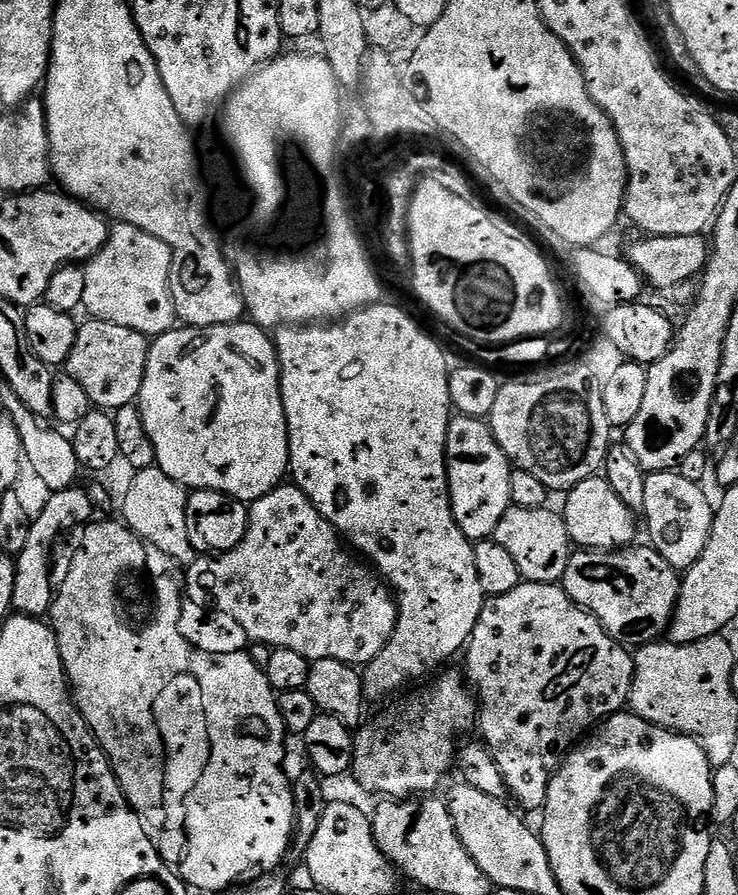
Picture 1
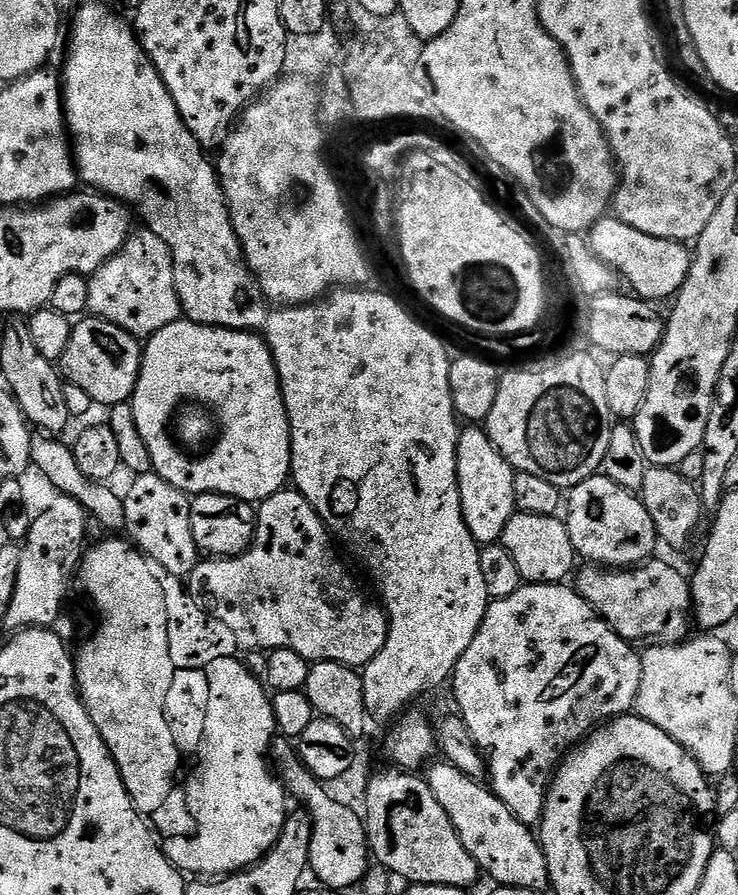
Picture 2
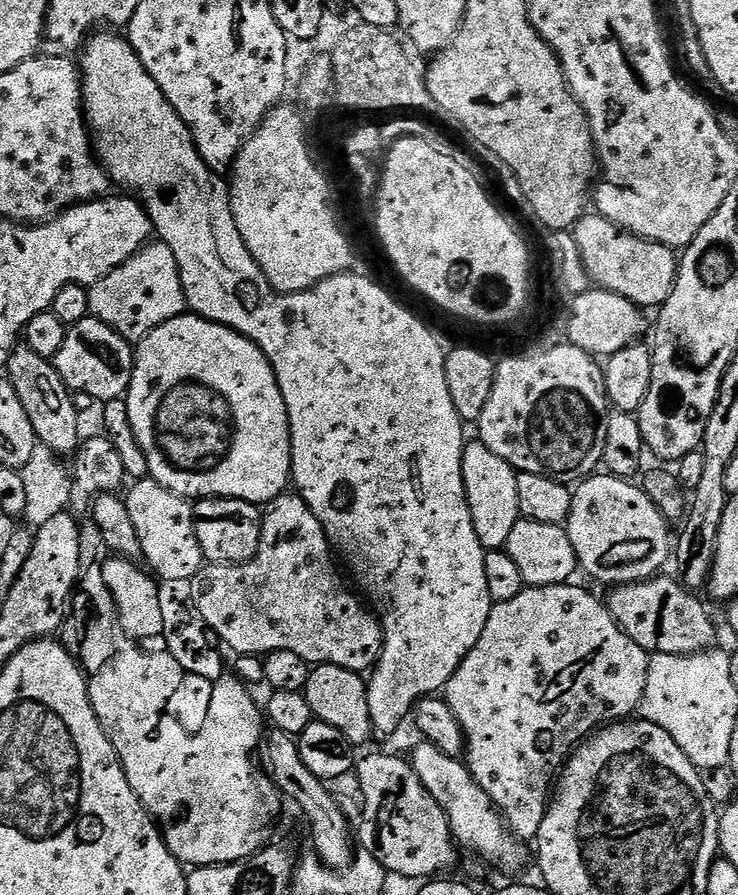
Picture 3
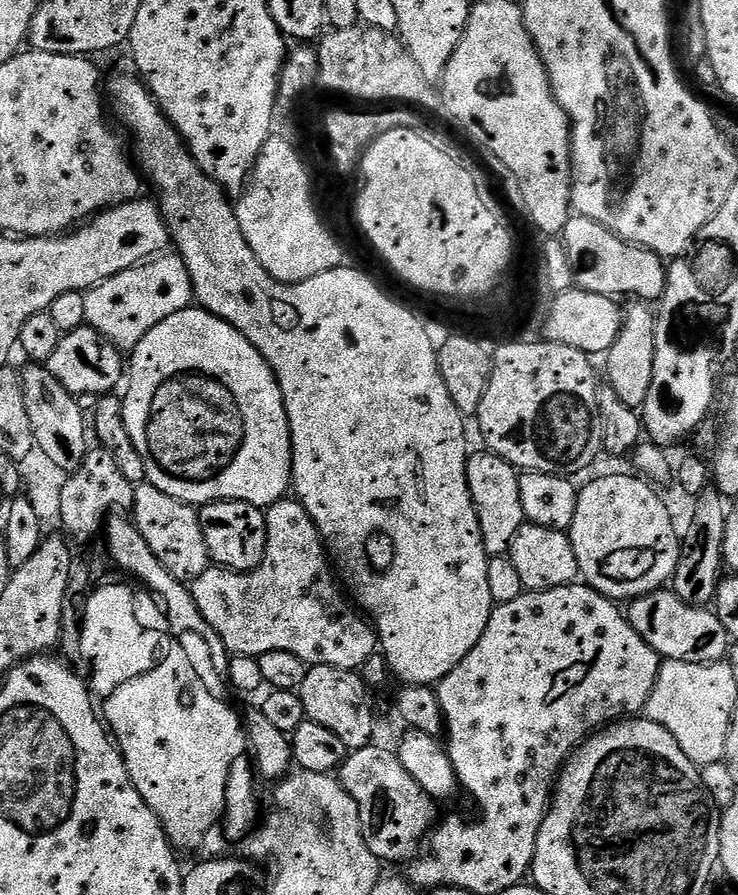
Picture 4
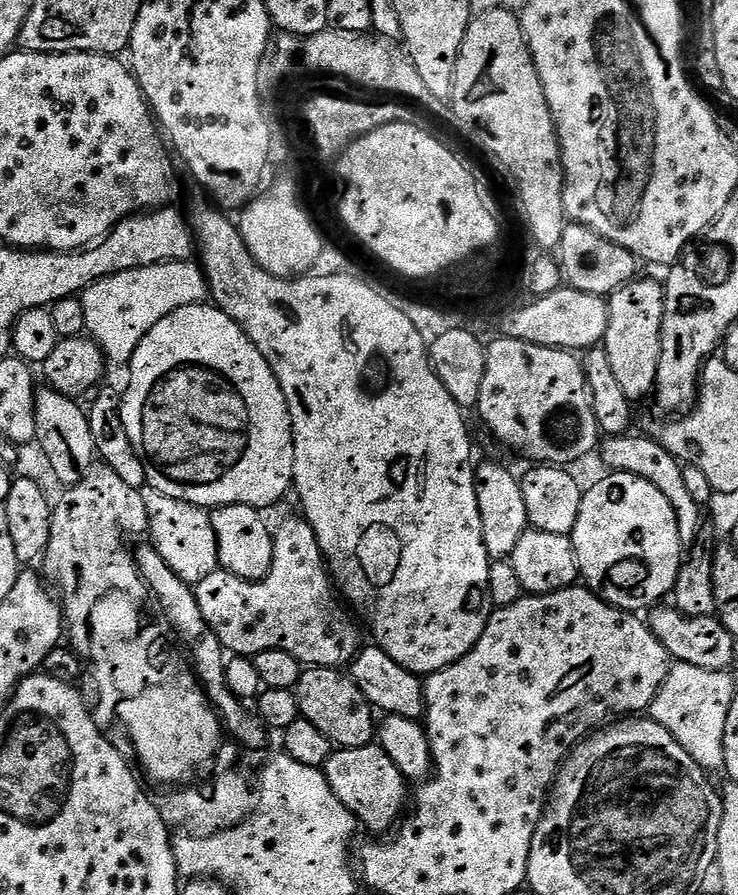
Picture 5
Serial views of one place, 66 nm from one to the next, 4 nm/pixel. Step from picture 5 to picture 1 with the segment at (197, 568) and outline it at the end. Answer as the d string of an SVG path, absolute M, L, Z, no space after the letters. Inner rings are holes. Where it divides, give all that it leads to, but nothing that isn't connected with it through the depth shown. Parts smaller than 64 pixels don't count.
M158 467L136 472L133 477L124 492L123 523L155 551L157 548L162 555L177 560L181 566L191 564L197 559L198 553L194 546L190 546L190 537L186 535L186 506L189 493Z

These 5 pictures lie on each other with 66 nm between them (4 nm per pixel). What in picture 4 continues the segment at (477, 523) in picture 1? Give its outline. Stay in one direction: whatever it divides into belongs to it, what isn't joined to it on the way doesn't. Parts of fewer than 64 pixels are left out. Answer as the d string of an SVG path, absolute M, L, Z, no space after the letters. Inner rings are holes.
M481 450L480 453L469 455L468 458L468 485L472 501L478 514L478 526L482 530L482 542L488 552L489 557L503 556L507 553L508 547L514 542L514 534L524 523L524 511L522 510L522 498L518 495L518 482L520 481L520 472L507 464L501 456L495 456L493 452Z

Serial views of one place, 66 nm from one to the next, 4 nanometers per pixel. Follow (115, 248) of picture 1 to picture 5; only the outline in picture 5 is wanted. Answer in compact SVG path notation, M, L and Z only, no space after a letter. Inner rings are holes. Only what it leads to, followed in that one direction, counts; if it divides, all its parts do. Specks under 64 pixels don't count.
M186 260L142 266L96 280L84 289L82 299L86 310L86 332L100 345L109 365L131 365L138 342L142 342L142 338L146 338L146 334L150 334L162 318L174 314L174 310L182 306L202 304L209 299L204 269L192 266Z

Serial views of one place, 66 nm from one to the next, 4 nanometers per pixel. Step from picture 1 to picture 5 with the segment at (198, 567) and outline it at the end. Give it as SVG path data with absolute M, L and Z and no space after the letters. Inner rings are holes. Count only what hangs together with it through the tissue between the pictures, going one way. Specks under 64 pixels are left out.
M303 518L288 520L280 529L278 527L275 529L274 562L272 563L270 574L265 580L243 580L237 576L229 576L228 573L223 570L218 570L210 578L202 578L202 582L198 582L194 585L194 588L200 593L200 609L204 609L204 614L208 616L208 621L210 621L210 626L212 627L214 634L217 635L224 648L227 649L229 653L235 654L237 657L254 658L262 650L286 650L286 654L294 654L294 658L298 658L300 663L305 666L315 666L317 668L340 668L341 666L351 665L352 661L356 658L357 652L359 652L362 647L360 632L356 629L355 622L348 617L349 609L342 603L341 597L338 595L337 589L334 587L334 581L330 575L330 569L325 561L324 555L322 554L322 550L318 546L318 538L314 534L312 527L309 526L308 521Z

